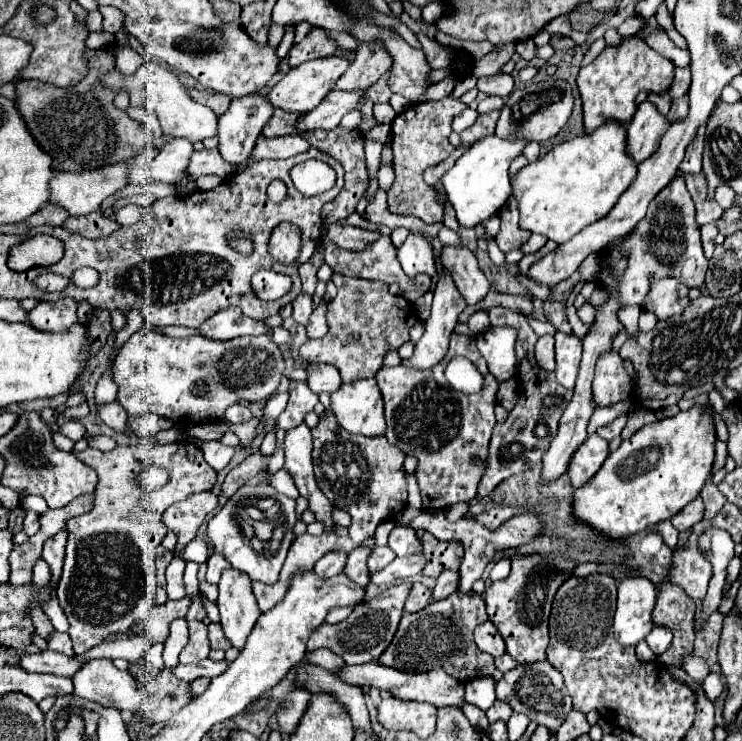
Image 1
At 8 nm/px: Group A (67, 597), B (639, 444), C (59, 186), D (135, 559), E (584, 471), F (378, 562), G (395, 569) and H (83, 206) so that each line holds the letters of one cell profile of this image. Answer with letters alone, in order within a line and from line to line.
A D
B
C H
E
F
G

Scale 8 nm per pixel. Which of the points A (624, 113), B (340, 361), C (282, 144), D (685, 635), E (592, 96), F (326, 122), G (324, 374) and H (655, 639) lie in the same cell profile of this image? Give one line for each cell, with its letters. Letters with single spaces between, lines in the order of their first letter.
A E
B
C
D
F
G
H

